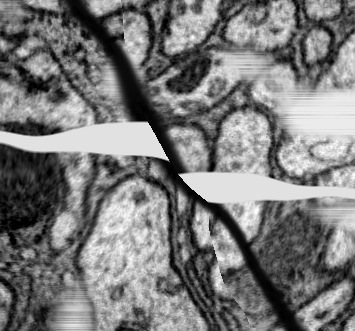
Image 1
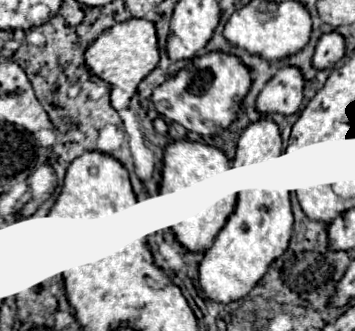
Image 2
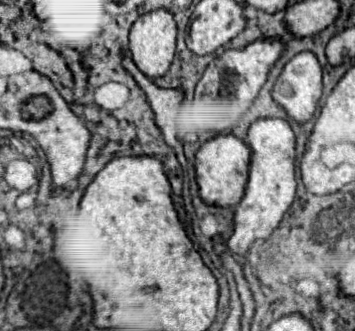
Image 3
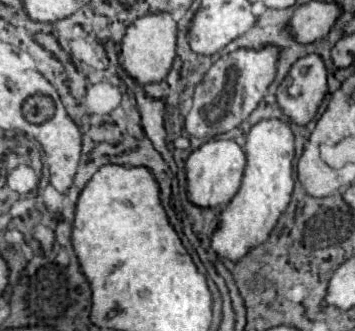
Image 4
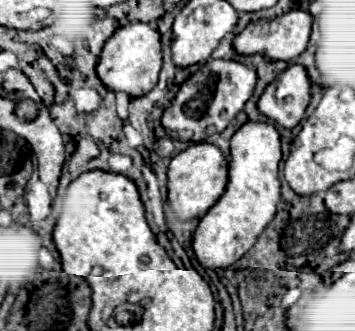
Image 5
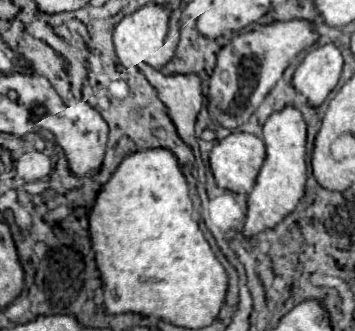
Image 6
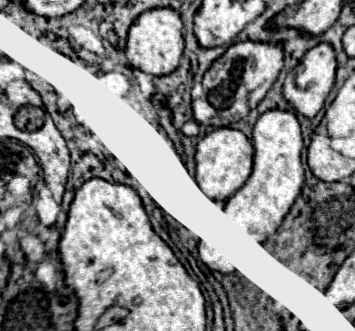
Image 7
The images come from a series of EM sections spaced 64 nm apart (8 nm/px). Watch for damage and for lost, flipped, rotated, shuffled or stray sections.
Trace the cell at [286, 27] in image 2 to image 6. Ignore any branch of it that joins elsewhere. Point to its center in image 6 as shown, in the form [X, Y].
[339, 7]

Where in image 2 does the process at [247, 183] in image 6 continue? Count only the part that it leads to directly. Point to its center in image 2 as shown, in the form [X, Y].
[198, 173]

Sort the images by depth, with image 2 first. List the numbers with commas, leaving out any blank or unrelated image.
2, 1, 5, 7, 4, 3, 6

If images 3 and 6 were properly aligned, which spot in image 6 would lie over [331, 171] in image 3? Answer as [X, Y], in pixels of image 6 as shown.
[340, 166]

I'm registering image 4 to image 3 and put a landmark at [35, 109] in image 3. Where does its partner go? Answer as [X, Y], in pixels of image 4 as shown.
[39, 108]

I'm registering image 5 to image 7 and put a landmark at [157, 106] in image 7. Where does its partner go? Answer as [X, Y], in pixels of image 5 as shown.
[133, 123]

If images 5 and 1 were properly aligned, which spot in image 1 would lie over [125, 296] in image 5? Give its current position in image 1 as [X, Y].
[128, 317]

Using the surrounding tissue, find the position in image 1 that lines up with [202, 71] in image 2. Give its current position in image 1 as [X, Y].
[190, 67]

